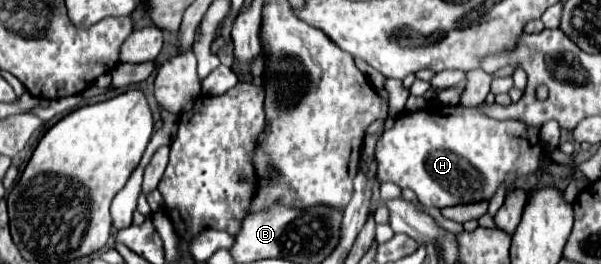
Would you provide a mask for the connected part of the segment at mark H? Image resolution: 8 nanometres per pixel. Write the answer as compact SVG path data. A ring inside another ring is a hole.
M437 105L421 111L401 113L393 127L389 127L375 147L377 177L379 181L397 183L401 189L409 187L425 207L453 207L491 201L501 185L513 185L517 177L529 175L539 169L543 147L541 147L541 125L527 125L523 121L497 121L477 109L463 105Z

